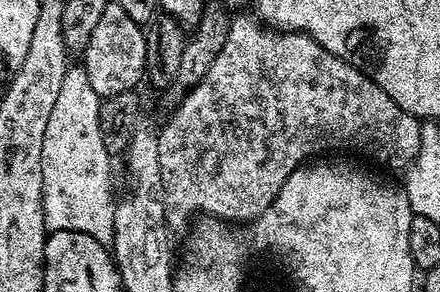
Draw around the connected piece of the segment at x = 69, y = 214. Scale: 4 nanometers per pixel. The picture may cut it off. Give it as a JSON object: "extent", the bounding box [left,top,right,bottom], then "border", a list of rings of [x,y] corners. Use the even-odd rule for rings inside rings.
{"extent":[43,67,116,246],"border":[[[71,67],[57,103],[51,124],[45,131],[43,160],[43,214],[48,230],[77,231],[110,246],[115,240],[116,198],[111,198],[111,161],[105,151],[99,126],[101,98],[82,67]]]}

